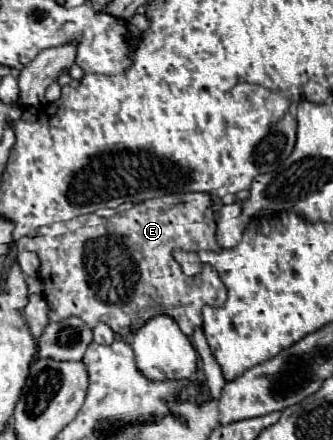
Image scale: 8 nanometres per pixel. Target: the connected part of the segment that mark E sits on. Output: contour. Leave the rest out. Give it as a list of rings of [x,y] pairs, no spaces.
[[[176,193],[176,195],[164,195],[164,197],[158,197],[158,199],[150,199],[150,201],[144,201],[144,203],[138,203],[134,205],[130,211],[120,211],[116,213],[114,217],[110,219],[104,219],[104,217],[98,217],[96,213],[88,213],[88,215],[80,215],[76,219],[70,219],[70,221],[60,221],[60,223],[52,223],[52,225],[46,225],[46,227],[40,227],[36,231],[36,235],[30,235],[30,237],[22,237],[16,241],[16,249],[18,251],[36,251],[36,255],[40,257],[40,281],[44,283],[44,299],[48,303],[48,319],[50,321],[60,321],[60,319],[68,319],[68,317],[80,317],[90,329],[94,329],[98,323],[106,323],[116,335],[122,335],[122,337],[128,337],[132,335],[140,325],[144,325],[148,319],[156,317],[156,315],[172,315],[176,319],[176,323],[180,325],[180,329],[184,331],[184,335],[192,337],[194,335],[194,329],[202,327],[202,307],[204,305],[212,305],[212,307],[222,307],[228,299],[228,293],[226,293],[226,287],[224,283],[220,281],[218,273],[212,269],[212,267],[204,267],[202,273],[194,275],[194,277],[186,277],[186,285],[184,285],[184,273],[180,269],[180,265],[174,261],[172,257],[172,249],[180,247],[180,249],[188,249],[188,251],[218,251],[220,245],[216,243],[216,221],[214,221],[214,213],[210,209],[212,201],[210,201],[210,195],[206,193]]]

